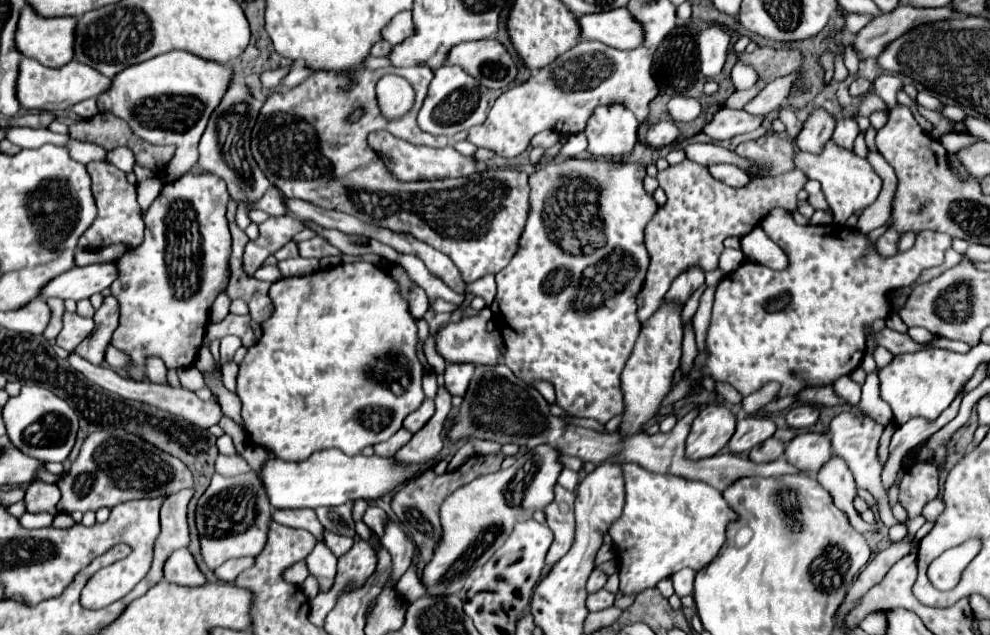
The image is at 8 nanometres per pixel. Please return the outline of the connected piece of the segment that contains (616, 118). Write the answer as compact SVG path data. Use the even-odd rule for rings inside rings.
M623 105L597 107L587 123L587 151L591 157L617 159L633 151L637 143L637 119Z

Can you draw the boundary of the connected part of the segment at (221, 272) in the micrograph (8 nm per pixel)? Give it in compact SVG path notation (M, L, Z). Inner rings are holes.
M185 173L175 183L165 185L161 195L153 201L145 213L145 239L139 247L127 251L119 263L119 277L111 285L111 293L119 299L121 319L111 337L111 345L129 355L127 375L135 381L147 379L145 363L149 357L159 357L167 369L191 367L201 349L203 335L209 323L209 309L217 295L227 289L229 283L229 257L231 257L231 233L227 225L227 201L229 193L223 181L215 175Z

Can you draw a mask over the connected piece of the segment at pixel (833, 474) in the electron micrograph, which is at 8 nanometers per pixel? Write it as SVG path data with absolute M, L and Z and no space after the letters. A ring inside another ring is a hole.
M831 457L831 461L819 471L817 481L831 493L833 503L847 515L849 523L853 525L855 531L859 533L877 533L878 523L865 523L859 513L853 507L853 499L857 495L857 485L853 479L853 473L849 471L847 463L841 457Z

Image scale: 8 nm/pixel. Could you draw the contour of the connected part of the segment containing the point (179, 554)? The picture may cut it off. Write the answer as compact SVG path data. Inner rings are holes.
M189 549L175 551L165 563L165 581L175 585L203 585L207 579Z

